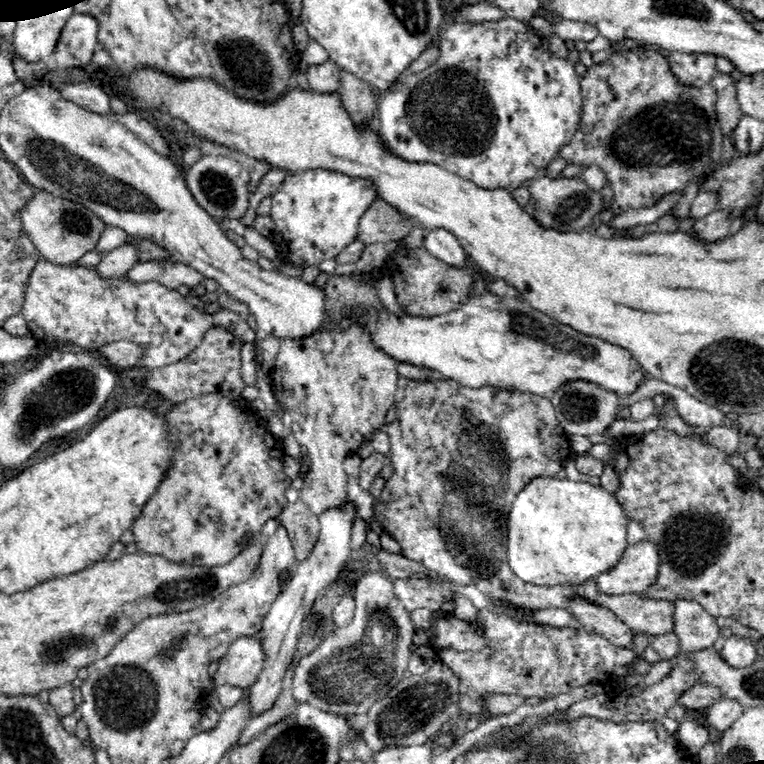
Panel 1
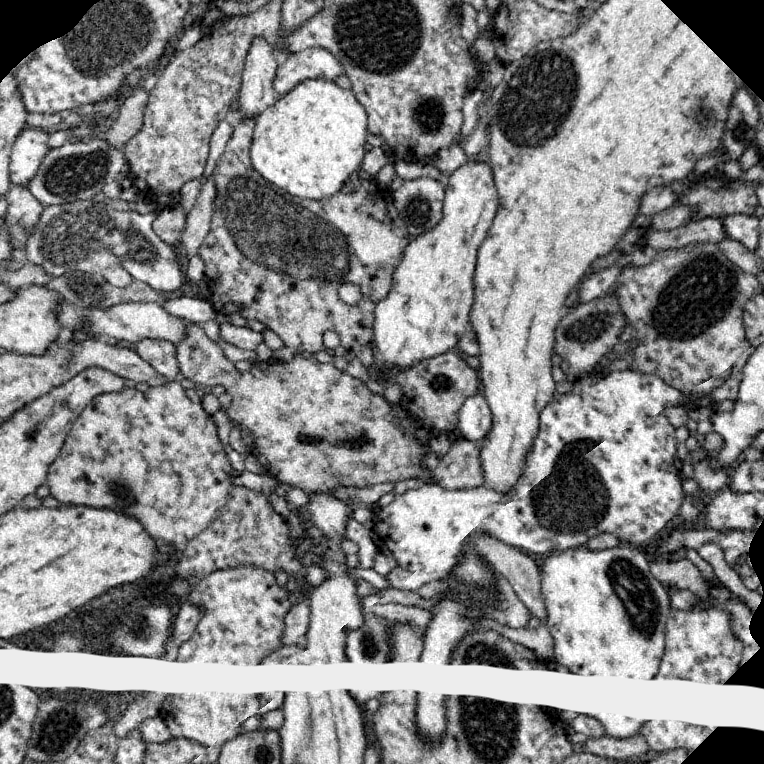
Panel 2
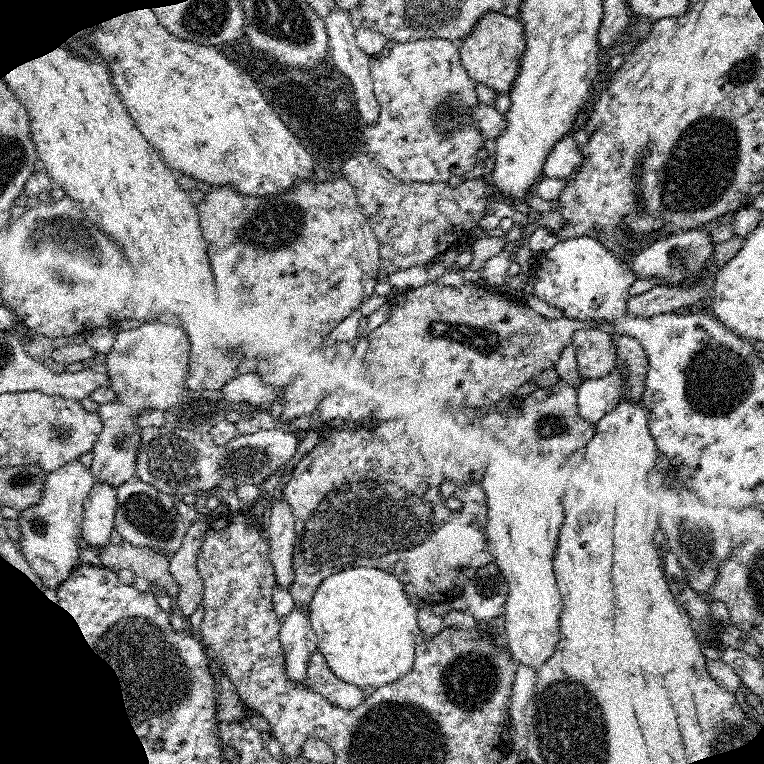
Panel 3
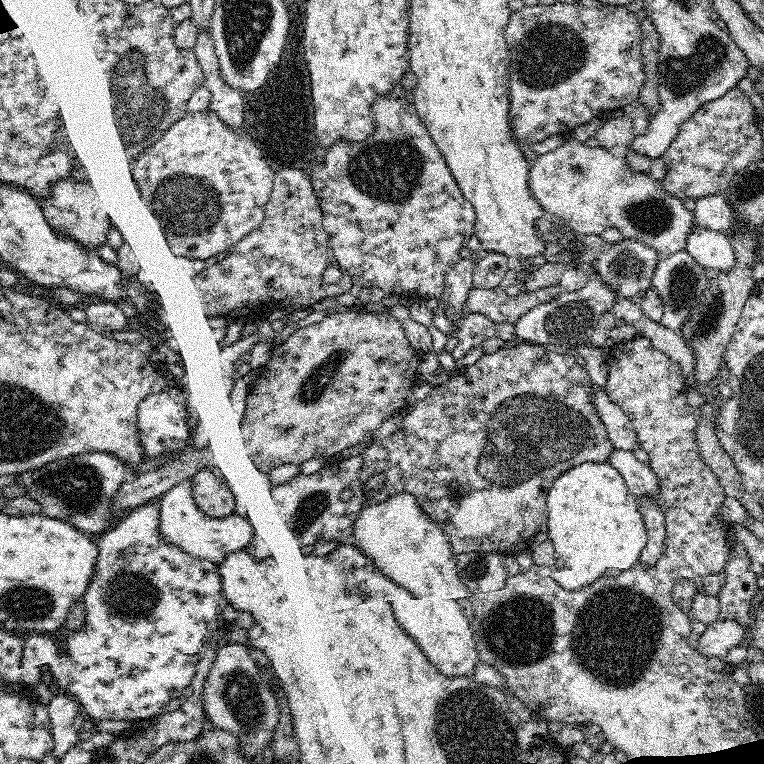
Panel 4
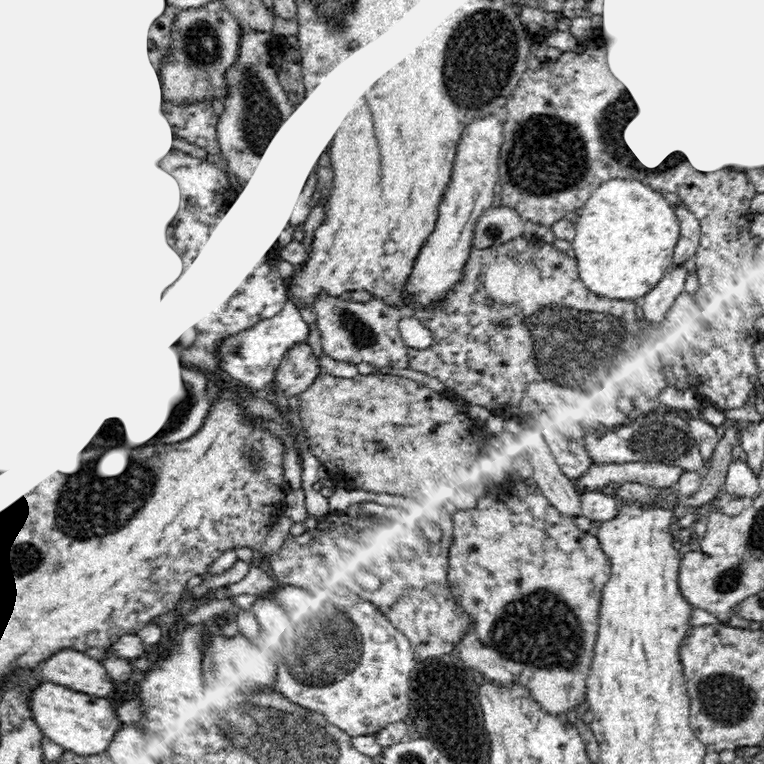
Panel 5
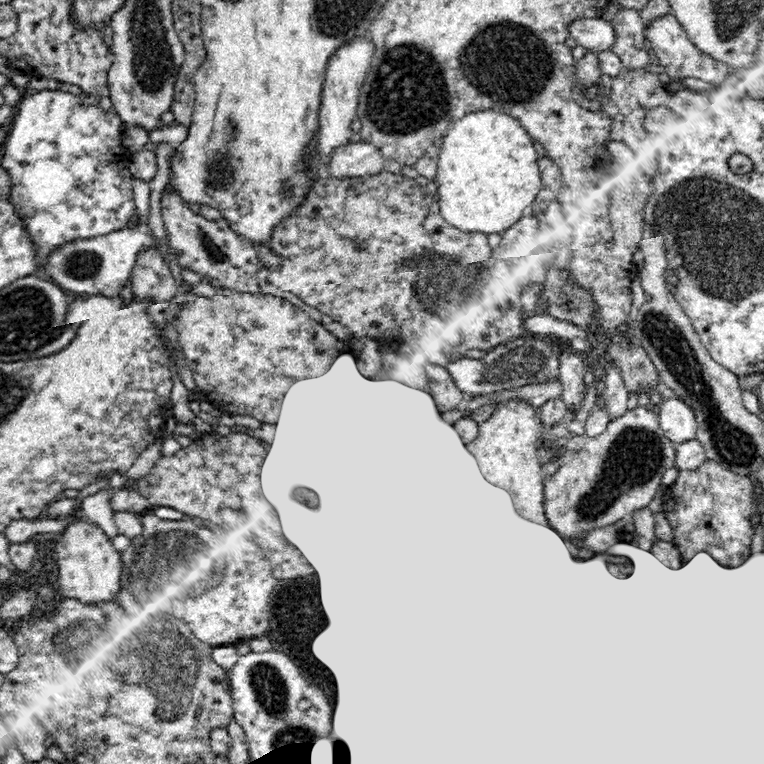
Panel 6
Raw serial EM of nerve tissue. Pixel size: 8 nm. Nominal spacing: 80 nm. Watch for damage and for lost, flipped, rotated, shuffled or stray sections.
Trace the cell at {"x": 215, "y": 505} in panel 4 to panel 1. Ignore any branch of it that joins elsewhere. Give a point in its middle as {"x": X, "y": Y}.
{"x": 381, "y": 224}

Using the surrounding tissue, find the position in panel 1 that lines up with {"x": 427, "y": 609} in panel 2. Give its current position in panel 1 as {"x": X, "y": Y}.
{"x": 275, "y": 159}

